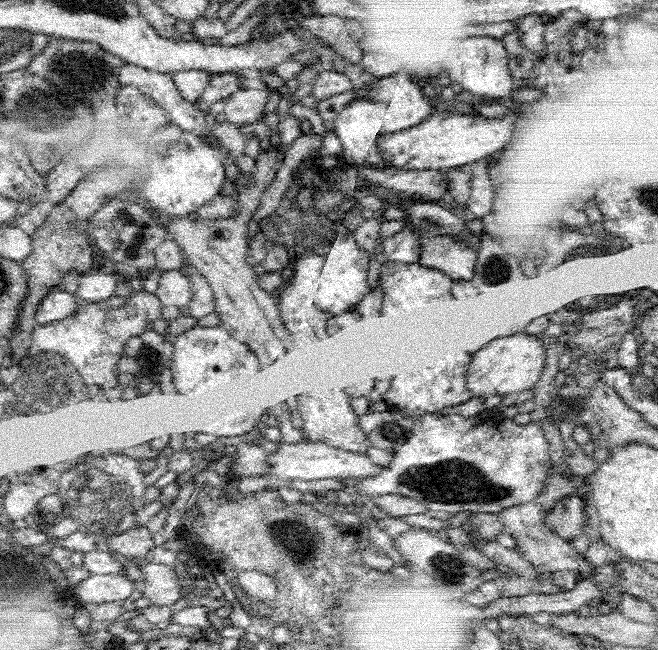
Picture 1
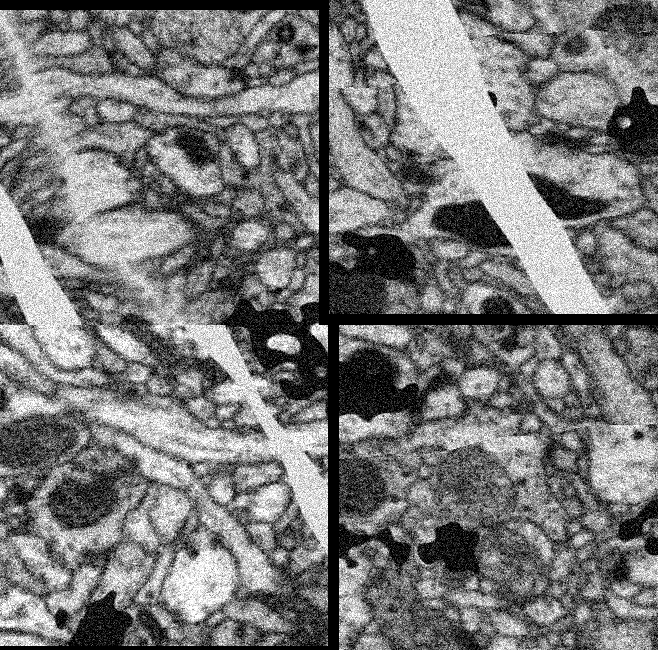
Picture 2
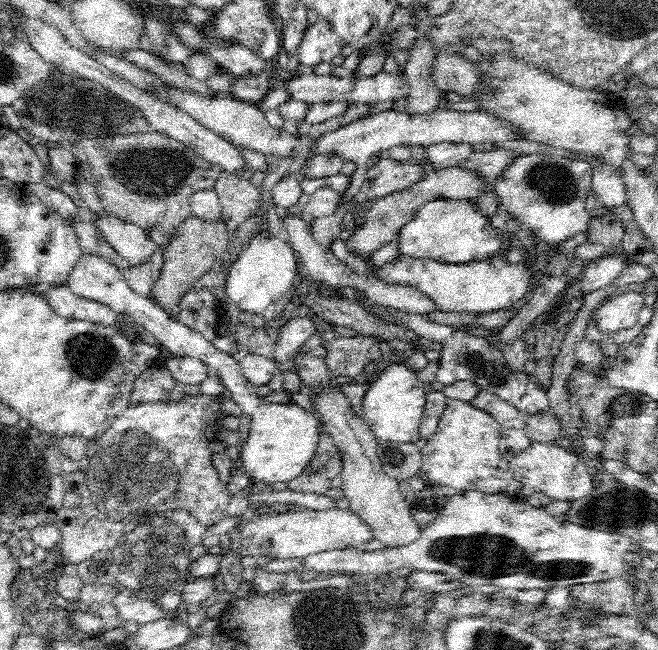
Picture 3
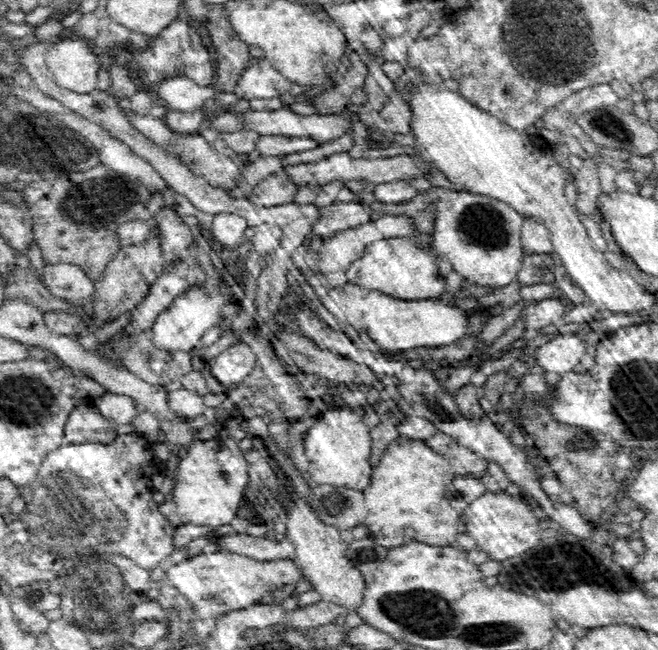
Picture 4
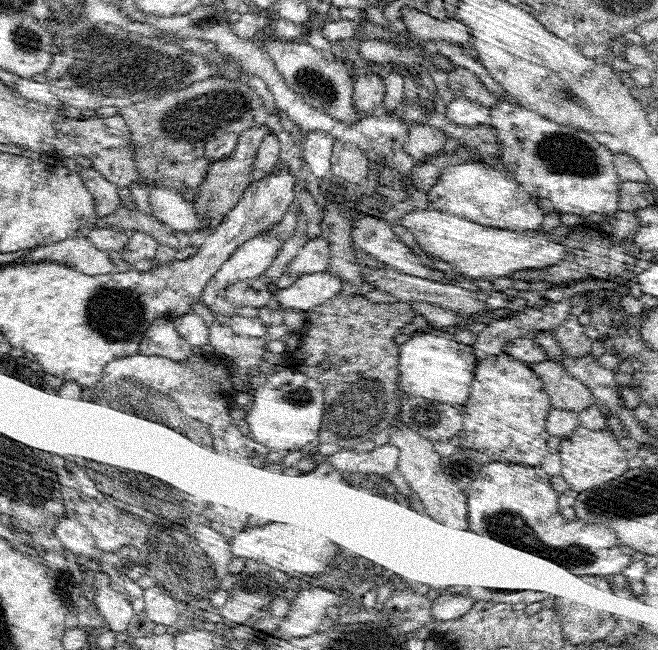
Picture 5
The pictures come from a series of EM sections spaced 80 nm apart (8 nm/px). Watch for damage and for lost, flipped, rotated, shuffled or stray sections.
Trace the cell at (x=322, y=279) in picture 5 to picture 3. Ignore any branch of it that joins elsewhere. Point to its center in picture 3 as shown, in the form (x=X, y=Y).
(x=299, y=332)

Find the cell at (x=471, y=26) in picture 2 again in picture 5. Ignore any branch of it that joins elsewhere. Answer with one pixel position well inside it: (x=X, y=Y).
(x=566, y=393)

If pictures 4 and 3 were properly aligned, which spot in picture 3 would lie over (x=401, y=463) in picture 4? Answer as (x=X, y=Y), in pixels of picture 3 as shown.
(x=455, y=423)

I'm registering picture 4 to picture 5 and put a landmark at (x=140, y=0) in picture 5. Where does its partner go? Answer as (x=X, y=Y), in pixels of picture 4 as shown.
(x=50, y=77)

